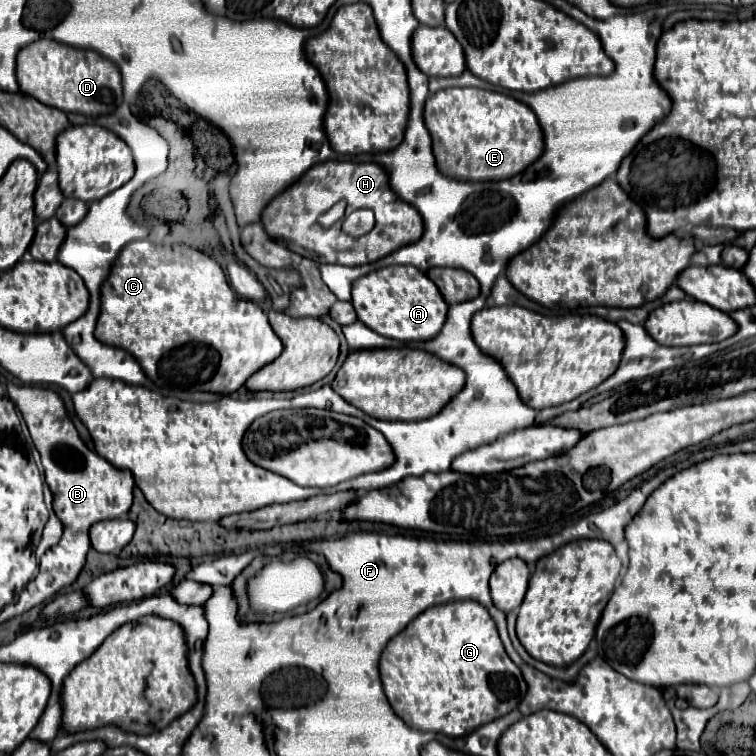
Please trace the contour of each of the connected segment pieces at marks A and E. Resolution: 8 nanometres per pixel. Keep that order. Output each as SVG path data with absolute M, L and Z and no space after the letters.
M390 265L358 277L352 285L352 305L358 319L372 331L400 341L426 341L436 337L448 311L434 281L412 265Z
M476 87L442 89L426 99L424 123L432 135L438 169L454 179L492 181L518 175L544 149L542 129L532 109L504 93Z

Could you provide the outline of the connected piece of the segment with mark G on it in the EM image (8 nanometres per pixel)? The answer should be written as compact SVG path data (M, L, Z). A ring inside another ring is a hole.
M450 601L420 613L386 645L380 659L380 675L384 693L404 723L420 731L436 731L450 737L464 737L480 725L510 713L526 695L526 681L520 669L506 655L492 617L476 601Z

